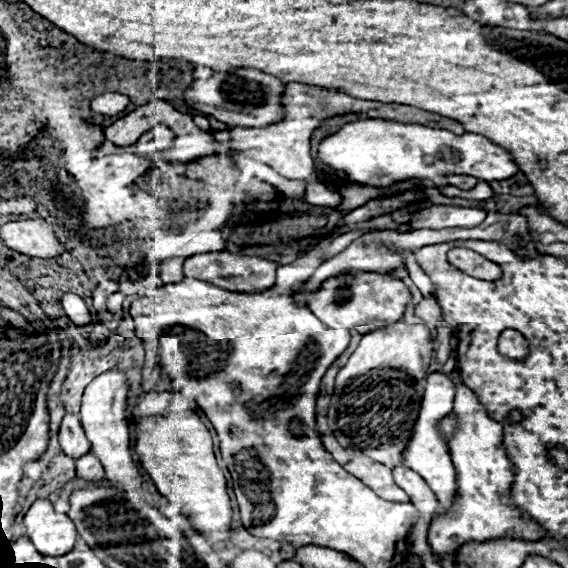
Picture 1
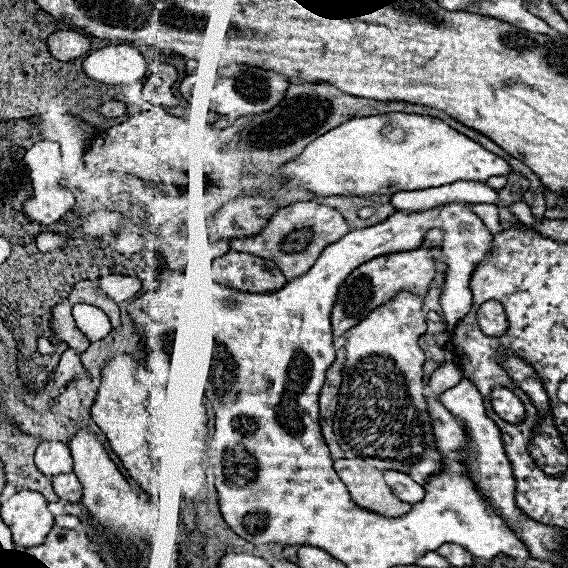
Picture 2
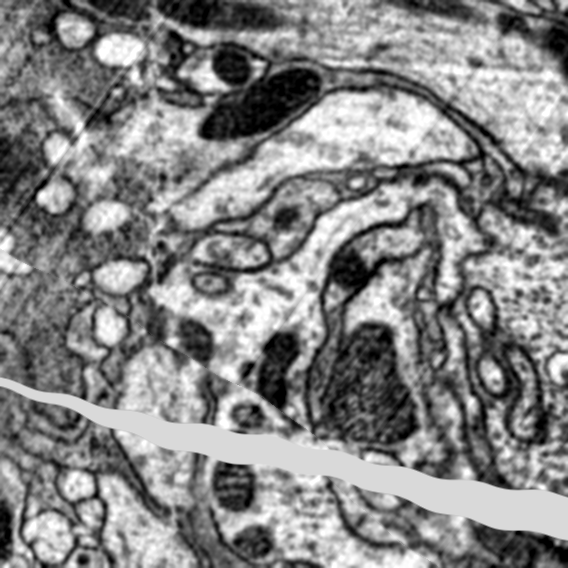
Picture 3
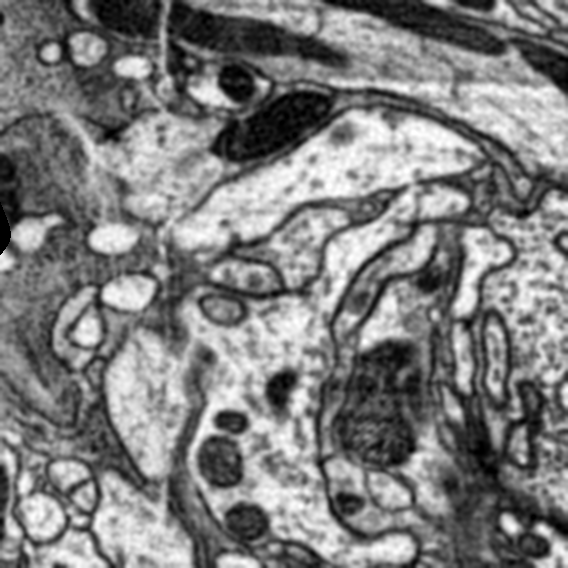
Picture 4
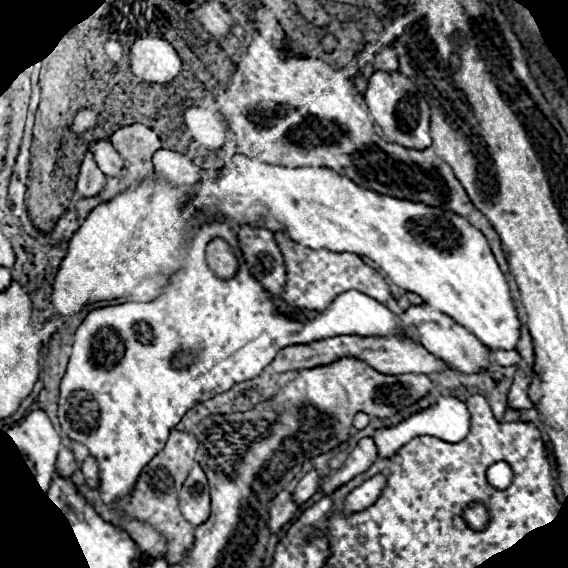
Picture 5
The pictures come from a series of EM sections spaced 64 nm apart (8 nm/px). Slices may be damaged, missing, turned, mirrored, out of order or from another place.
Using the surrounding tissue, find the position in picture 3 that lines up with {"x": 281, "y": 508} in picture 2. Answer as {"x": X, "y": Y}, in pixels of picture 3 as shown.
{"x": 282, "y": 527}

